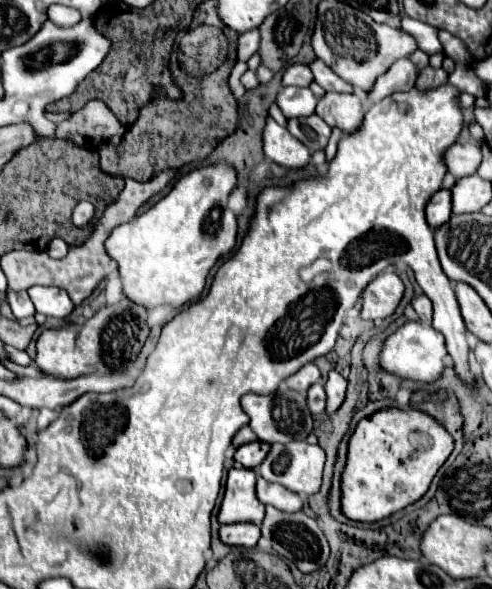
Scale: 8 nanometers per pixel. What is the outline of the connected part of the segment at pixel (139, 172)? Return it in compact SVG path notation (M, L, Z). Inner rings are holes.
M227 29L229 57L217 71L213 71L213 75L205 75L205 89L203 89L203 79L195 79L185 71L181 71L177 65L171 65L173 81L179 85L179 89L183 89L183 97L169 99L165 97L165 93L155 89L151 101L139 111L137 121L131 127L127 127L123 141L119 145L121 153L117 153L111 143L105 143L97 149L101 155L101 169L109 175L119 175L123 179L133 179L143 183L149 181L155 173L159 173L165 165L183 167L187 163L207 159L217 147L217 143L227 135L231 135L237 127L237 107L227 85L229 73L235 65L237 37L239 37L237 33Z

